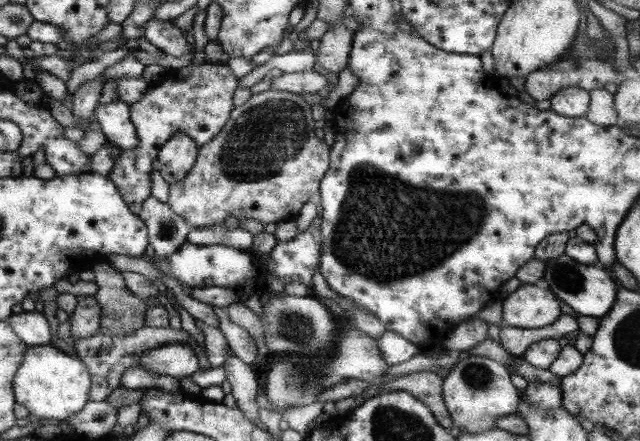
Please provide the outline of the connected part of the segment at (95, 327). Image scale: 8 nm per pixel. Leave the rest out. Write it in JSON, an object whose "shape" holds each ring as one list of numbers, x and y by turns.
{"shape":[[93,295,76,296,78,304,69,316,72,338,90,338,100,331,100,306]]}

